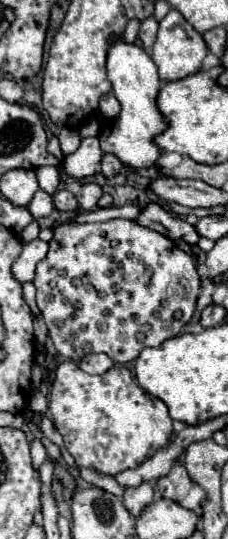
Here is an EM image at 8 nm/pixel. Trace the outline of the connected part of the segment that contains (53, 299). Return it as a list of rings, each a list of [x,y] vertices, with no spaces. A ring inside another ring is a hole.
[[[111,219],[111,221],[105,221],[105,223],[85,223],[85,225],[57,225],[55,227],[55,235],[53,239],[49,241],[49,253],[47,257],[37,265],[37,275],[33,279],[33,285],[37,287],[37,307],[41,309],[41,315],[47,323],[47,329],[49,329],[49,337],[53,339],[53,345],[55,349],[71,359],[71,361],[79,361],[83,359],[85,355],[91,355],[91,353],[105,353],[109,355],[115,363],[129,363],[133,359],[137,359],[137,355],[141,353],[143,347],[159,347],[165,339],[169,337],[175,337],[183,331],[183,327],[189,323],[193,311],[195,311],[195,303],[197,303],[197,297],[199,297],[199,289],[201,289],[201,279],[197,275],[197,267],[195,267],[195,261],[177,247],[177,243],[173,243],[171,239],[167,239],[165,235],[157,233],[157,231],[151,231],[147,227],[141,227],[137,225],[135,221],[129,221],[129,219]]]

